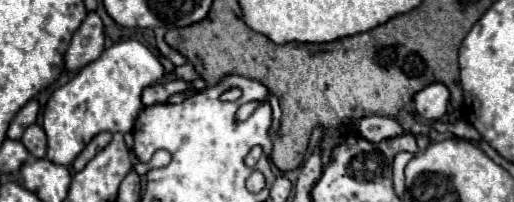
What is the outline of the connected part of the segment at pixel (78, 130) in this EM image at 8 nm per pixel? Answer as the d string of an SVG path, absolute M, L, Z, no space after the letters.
M126 40L106 48L98 60L86 64L46 102L42 128L48 136L48 160L70 166L98 132L130 132L144 108L140 102L142 90L156 84L162 76L164 66L138 40Z

